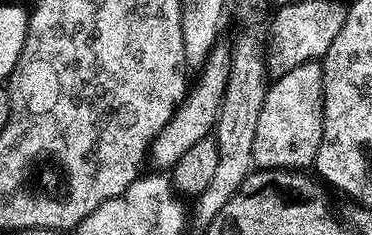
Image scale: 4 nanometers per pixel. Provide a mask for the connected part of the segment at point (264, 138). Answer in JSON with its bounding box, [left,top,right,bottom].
[252,61,323,169]

